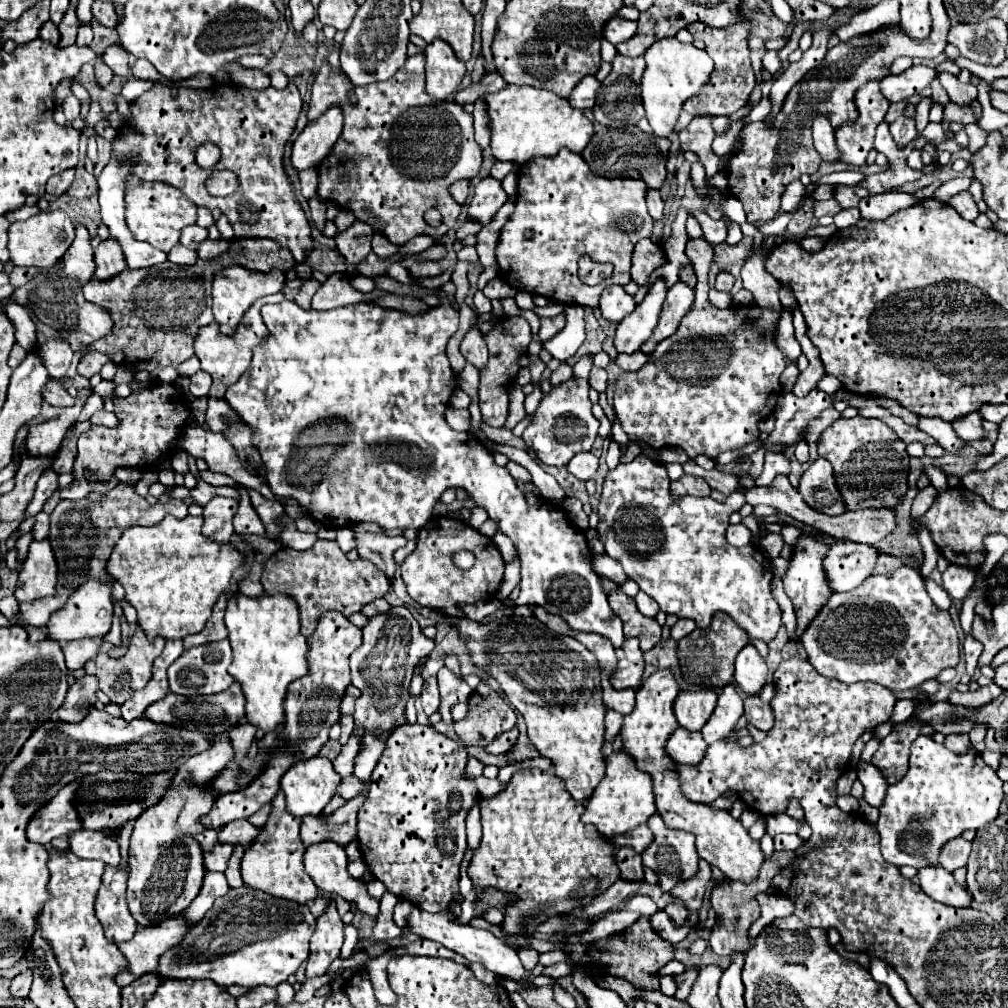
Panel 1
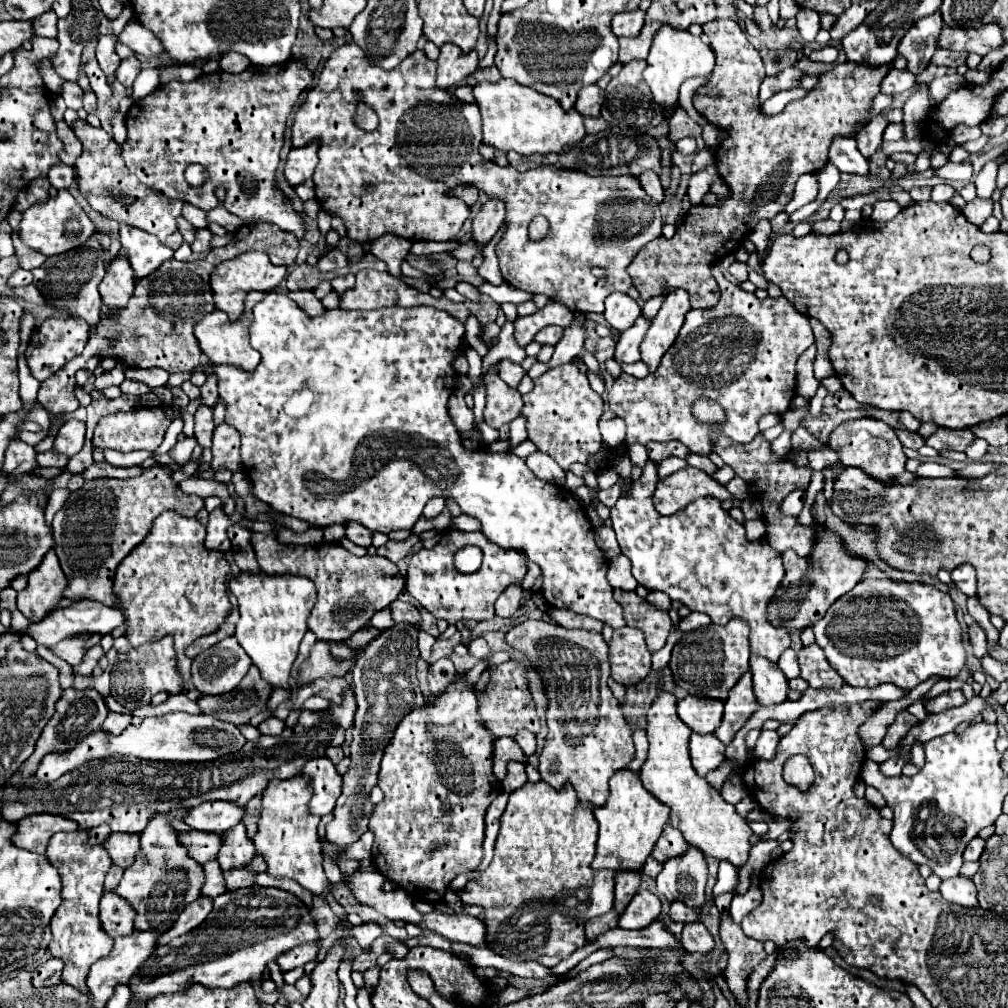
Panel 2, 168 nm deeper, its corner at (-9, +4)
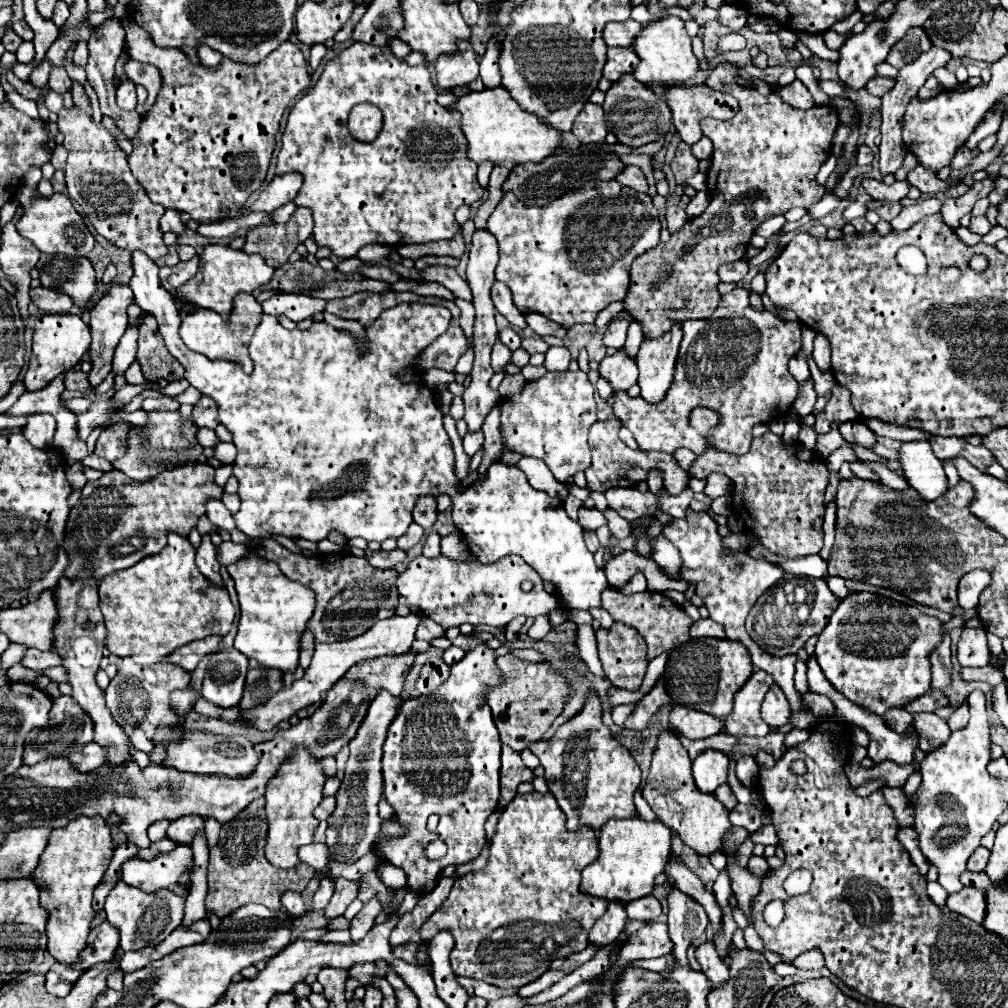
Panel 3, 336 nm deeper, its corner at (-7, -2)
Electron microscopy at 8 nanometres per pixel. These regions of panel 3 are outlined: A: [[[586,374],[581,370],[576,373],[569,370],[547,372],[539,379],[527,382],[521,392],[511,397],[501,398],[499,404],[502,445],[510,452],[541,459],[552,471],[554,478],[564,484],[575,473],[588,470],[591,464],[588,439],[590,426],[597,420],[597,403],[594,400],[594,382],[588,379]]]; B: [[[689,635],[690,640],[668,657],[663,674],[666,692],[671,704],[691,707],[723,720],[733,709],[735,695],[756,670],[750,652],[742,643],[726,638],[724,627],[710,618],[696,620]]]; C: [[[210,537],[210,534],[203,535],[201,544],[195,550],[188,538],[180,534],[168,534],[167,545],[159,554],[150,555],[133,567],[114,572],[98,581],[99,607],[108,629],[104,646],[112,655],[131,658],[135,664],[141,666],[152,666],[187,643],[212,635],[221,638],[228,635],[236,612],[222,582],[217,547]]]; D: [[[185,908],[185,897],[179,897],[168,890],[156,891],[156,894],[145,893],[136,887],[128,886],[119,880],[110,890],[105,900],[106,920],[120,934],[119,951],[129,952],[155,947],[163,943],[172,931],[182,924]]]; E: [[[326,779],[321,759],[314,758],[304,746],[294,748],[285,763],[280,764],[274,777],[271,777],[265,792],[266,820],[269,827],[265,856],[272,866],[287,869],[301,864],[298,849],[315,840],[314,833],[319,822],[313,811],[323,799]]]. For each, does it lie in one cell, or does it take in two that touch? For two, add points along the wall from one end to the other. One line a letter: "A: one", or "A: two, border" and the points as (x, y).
A: one
B: two, border (690, 638), (704, 636), (726, 638)
C: two, border (195, 550), (194, 562), (199, 572), (213, 584), (223, 586)
D: one
E: one

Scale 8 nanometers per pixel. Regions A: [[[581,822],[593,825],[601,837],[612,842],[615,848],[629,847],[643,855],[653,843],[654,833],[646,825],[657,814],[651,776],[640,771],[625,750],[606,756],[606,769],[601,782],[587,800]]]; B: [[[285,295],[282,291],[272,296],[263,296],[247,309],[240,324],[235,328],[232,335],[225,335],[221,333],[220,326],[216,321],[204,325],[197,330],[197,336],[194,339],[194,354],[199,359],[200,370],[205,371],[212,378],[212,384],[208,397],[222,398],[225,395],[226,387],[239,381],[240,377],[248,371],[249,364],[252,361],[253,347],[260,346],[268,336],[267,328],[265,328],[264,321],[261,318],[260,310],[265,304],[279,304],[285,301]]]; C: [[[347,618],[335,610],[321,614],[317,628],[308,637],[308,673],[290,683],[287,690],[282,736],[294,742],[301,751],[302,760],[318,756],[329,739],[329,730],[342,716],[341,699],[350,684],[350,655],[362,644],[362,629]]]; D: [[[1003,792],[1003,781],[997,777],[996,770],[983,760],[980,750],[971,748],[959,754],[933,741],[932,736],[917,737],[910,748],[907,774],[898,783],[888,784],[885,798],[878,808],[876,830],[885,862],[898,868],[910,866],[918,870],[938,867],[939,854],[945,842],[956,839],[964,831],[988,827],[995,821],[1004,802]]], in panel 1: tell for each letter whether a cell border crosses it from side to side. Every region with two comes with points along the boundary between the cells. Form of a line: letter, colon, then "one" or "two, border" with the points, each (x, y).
A: two, border (645, 824), (639, 824), (624, 834), (618, 835), (613, 842)
B: one
C: one
D: one

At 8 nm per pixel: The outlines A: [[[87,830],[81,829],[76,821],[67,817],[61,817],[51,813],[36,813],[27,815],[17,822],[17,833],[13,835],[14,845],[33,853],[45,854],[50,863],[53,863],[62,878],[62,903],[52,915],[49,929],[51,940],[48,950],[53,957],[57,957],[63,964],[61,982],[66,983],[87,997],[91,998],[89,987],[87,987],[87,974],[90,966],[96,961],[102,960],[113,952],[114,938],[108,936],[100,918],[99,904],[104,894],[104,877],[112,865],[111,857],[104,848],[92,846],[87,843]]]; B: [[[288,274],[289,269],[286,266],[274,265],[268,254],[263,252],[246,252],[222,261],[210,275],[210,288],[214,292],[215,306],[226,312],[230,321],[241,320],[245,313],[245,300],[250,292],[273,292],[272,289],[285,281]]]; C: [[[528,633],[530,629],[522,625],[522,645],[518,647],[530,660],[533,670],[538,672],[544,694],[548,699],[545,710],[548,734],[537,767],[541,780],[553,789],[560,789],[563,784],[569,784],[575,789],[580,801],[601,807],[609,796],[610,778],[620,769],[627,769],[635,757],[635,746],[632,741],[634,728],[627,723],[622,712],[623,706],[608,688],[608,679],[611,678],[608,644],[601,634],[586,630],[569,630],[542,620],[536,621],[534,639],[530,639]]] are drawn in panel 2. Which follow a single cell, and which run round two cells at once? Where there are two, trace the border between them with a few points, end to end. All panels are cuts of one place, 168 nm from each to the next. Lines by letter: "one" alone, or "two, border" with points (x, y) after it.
A: two, border (80, 829), (72, 832), (56, 832), (49, 839), (45, 853)
B: one
C: one

